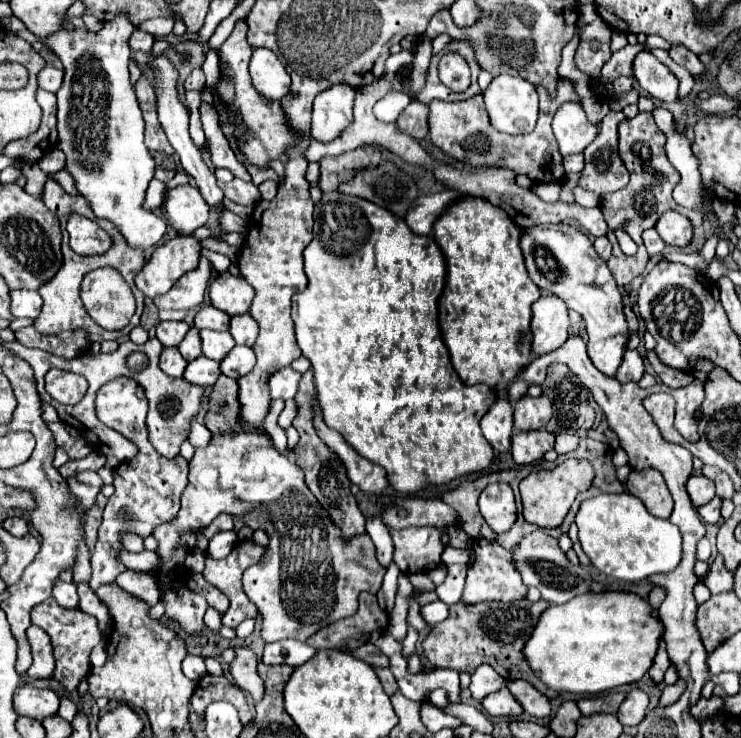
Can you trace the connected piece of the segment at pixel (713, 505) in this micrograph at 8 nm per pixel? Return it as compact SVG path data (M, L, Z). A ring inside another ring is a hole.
M714 496L708 504L704 504L704 506L698 508L698 514L702 516L704 522L716 524L716 522L720 522L720 508L722 508L722 498Z

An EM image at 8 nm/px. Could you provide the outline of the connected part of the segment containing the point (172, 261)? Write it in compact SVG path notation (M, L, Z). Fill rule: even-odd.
M176 236L174 240L158 246L150 260L136 276L136 288L146 298L156 298L168 292L174 282L188 270L194 270L200 256L200 244L194 236Z

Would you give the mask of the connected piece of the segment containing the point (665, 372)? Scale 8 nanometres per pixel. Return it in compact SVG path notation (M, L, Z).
M654 350L648 352L648 360L650 360L652 368L656 370L656 374L660 376L660 380L662 380L666 386L670 386L670 388L682 388L682 386L686 386L686 384L690 384L690 382L694 380L692 374L688 374L688 376L684 378L684 372L682 372L682 370L672 370L670 366L664 366L664 364L660 362L660 358L656 356Z

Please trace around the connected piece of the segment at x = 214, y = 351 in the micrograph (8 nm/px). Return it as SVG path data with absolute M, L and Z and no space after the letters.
M200 330L200 336L202 336L202 354L216 362L220 362L236 344L230 332Z

